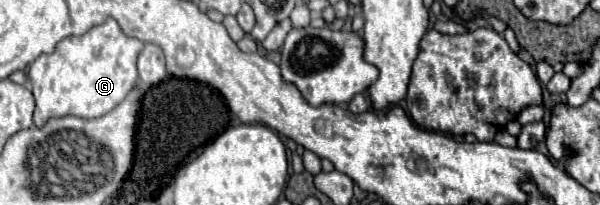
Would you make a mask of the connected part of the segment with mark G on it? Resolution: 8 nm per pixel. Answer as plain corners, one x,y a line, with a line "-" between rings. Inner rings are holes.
114,19
92,27
82,37
62,39
54,53
40,55
28,67
28,81
36,99
34,125
44,127
48,119
64,115
96,119
112,111
138,81
136,59
142,47
144,43
126,37

